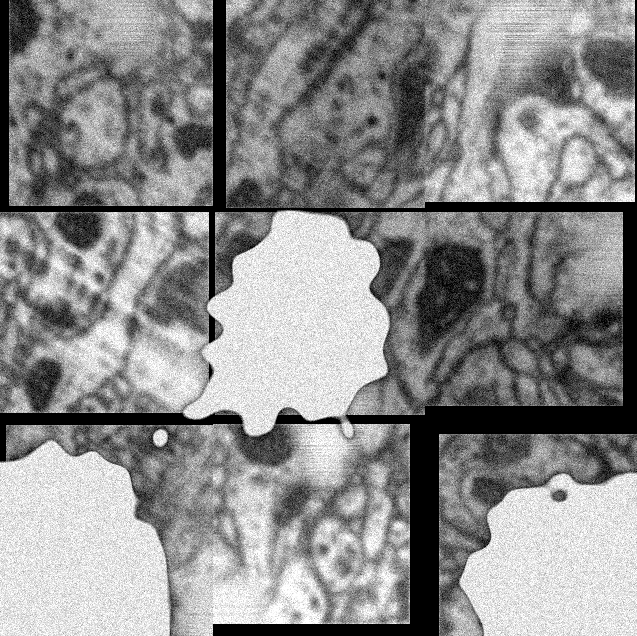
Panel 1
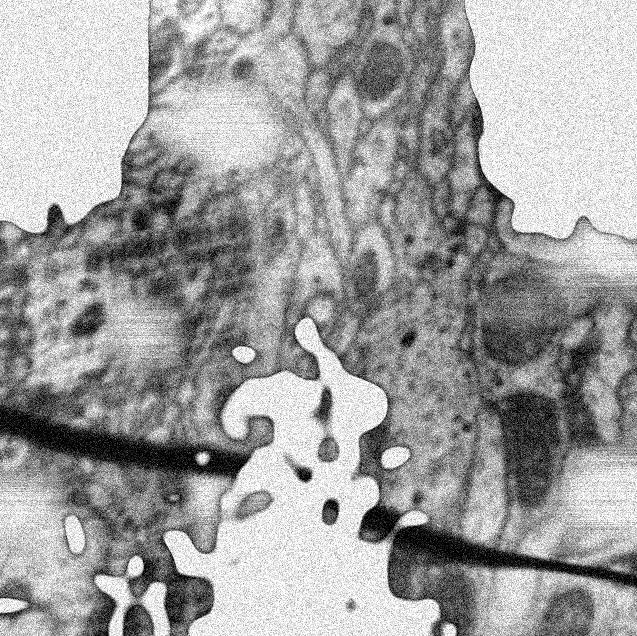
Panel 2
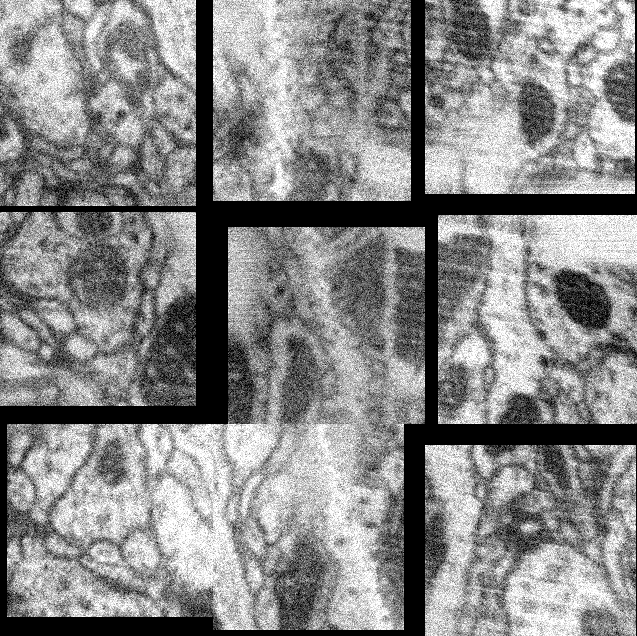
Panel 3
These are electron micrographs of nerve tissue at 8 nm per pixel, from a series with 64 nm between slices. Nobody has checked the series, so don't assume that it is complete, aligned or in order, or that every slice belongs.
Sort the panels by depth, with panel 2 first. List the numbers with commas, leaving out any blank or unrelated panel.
2, 3, 1

